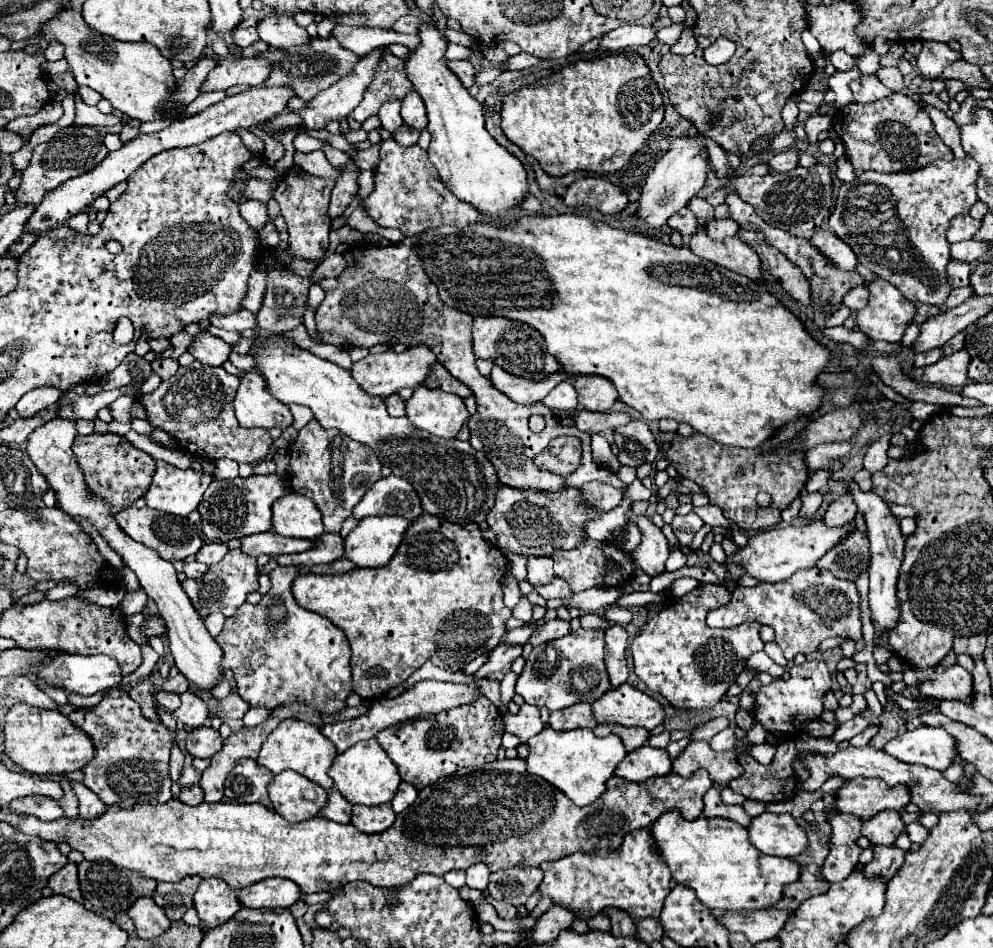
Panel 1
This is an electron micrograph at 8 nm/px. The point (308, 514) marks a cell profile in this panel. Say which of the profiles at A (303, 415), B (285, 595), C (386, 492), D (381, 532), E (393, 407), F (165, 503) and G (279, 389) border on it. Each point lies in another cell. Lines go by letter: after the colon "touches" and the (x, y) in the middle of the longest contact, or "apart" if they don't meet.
A: apart
B: apart
C: apart
D: apart
E: apart
F: apart
G: apart

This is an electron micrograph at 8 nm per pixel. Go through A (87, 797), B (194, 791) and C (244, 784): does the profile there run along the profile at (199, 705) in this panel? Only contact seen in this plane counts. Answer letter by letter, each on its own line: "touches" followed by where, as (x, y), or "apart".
A: apart
B: apart
C: apart

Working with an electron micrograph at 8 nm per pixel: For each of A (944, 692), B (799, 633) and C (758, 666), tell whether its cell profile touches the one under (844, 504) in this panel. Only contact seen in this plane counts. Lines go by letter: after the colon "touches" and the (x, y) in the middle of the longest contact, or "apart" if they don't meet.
A: apart
B: apart
C: apart

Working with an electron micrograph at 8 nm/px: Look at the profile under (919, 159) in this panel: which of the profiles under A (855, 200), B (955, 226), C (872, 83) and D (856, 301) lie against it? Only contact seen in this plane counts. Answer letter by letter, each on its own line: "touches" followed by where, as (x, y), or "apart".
A: touches (905, 171)
B: apart
C: touches (873, 102)
D: apart

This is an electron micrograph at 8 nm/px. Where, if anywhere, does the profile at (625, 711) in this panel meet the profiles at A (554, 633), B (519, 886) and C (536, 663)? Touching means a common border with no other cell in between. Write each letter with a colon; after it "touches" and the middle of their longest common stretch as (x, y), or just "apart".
A: apart
B: apart
C: touches (600, 697)

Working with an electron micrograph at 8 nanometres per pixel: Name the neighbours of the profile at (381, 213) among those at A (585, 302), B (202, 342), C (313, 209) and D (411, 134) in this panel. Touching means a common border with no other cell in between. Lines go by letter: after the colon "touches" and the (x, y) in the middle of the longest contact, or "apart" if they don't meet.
A: touches (446, 224)
B: apart
C: apart
D: touches (403, 144)

